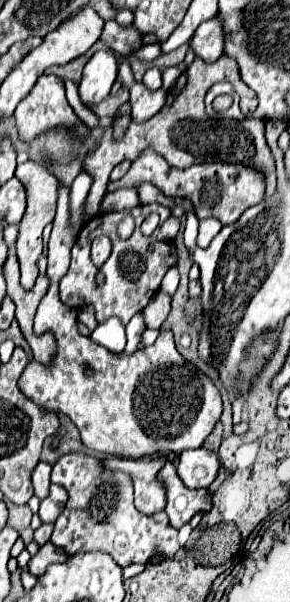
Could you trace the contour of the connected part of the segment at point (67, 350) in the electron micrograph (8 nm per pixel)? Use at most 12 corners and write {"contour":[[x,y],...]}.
{"contour":[[60,182],[34,334],[56,358],[18,386],[86,448],[200,448],[220,390],[160,332],[116,356],[58,298],[76,230]]}

